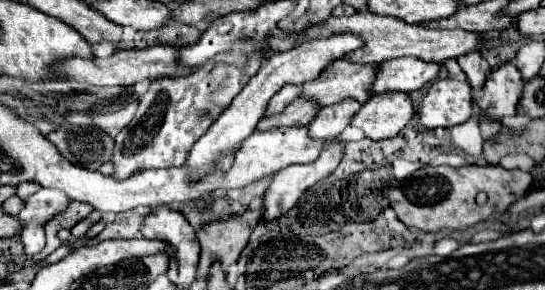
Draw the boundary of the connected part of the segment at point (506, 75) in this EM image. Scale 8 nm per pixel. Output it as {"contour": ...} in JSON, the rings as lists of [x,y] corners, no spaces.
{"contour":[[[511,62],[493,70],[483,86],[481,98],[477,100],[481,116],[487,120],[515,116],[521,98],[521,84],[523,80],[519,76],[519,70]]]}

